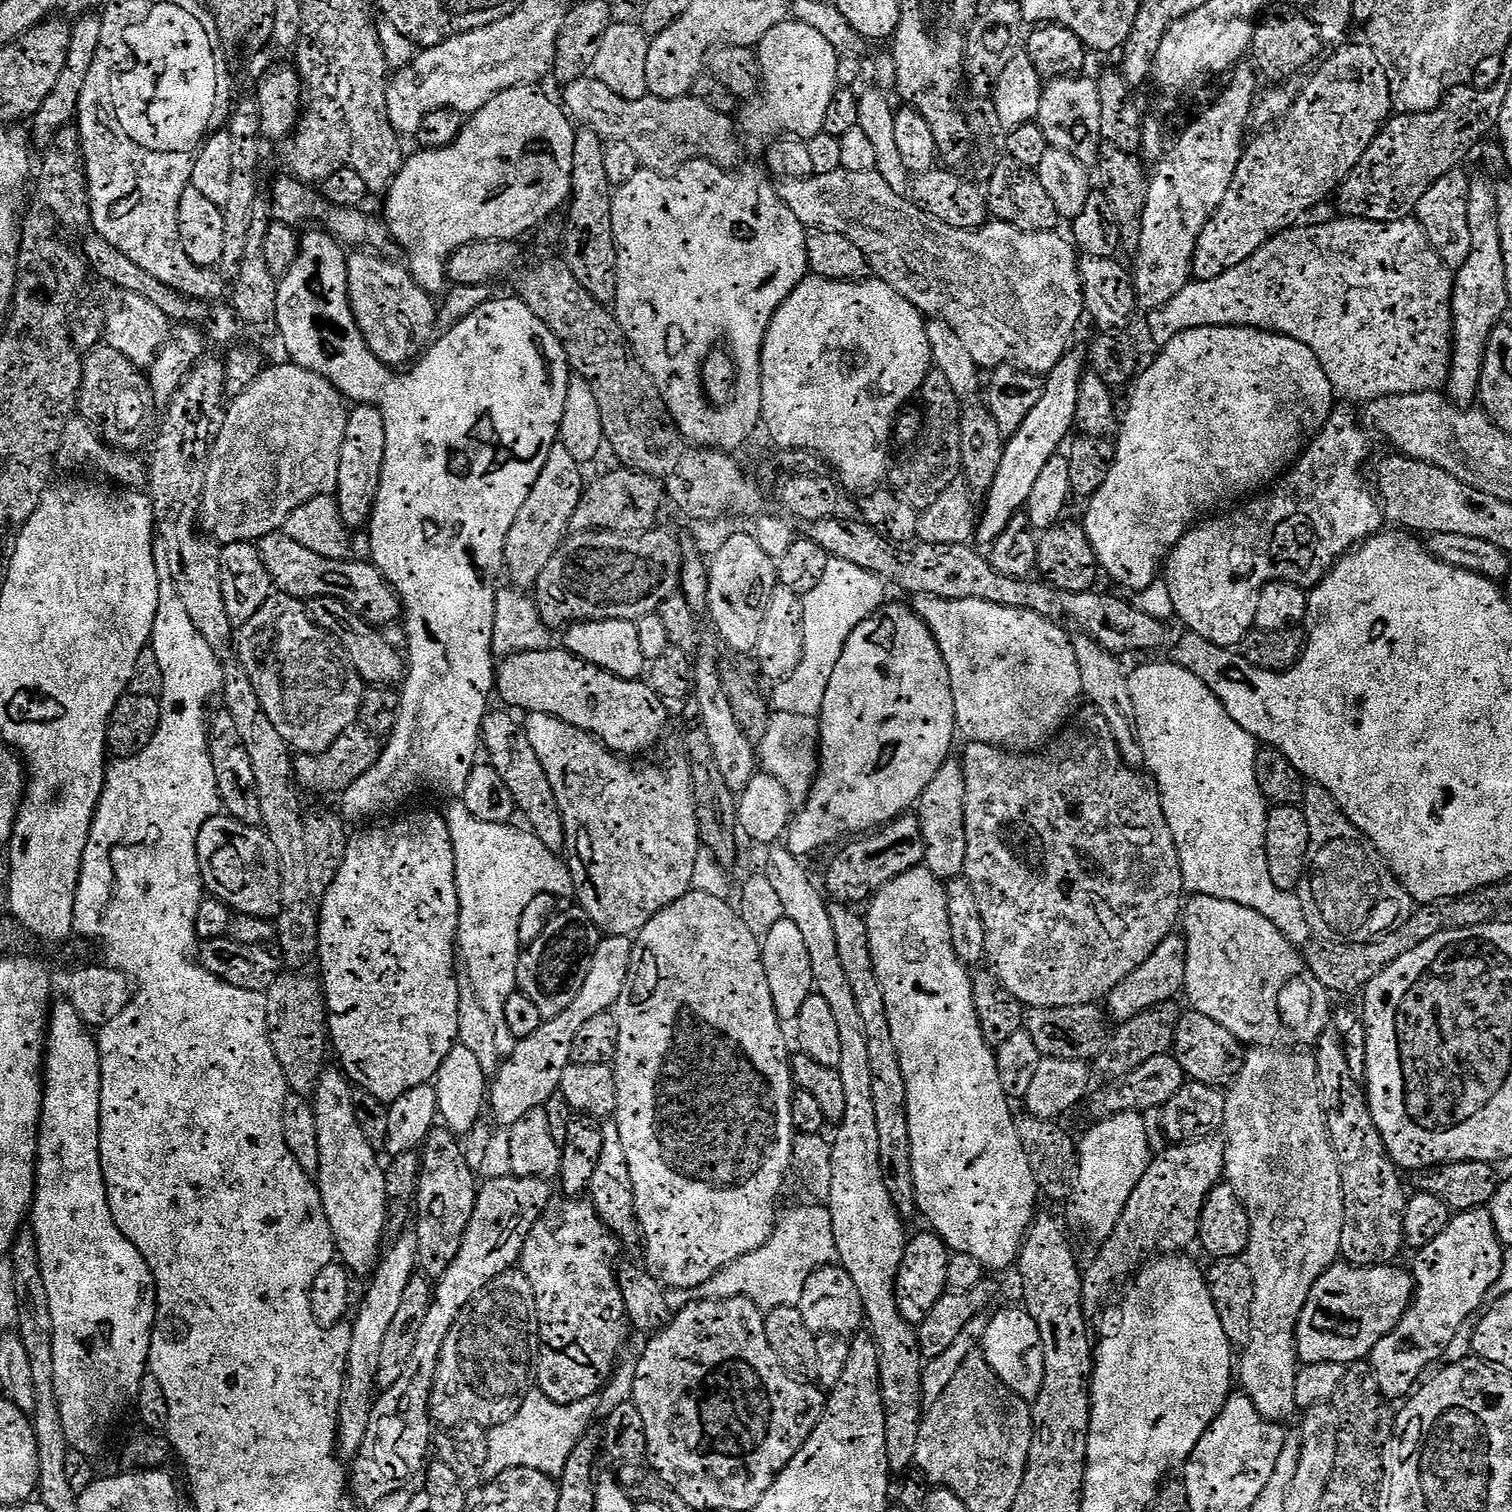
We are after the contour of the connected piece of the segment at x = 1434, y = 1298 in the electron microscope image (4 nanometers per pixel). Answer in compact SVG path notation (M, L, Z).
M1486 1210L1463 1211L1455 1215L1449 1225L1436 1239L1432 1240L1426 1247L1417 1251L1413 1273L1413 1301L1417 1304L1428 1304L1432 1312L1432 1324L1440 1328L1440 1324L1452 1324L1452 1332L1456 1334L1464 1326L1468 1319L1487 1300L1495 1283L1497 1282L1503 1266L1504 1245L1497 1238L1494 1230L1492 1215Z

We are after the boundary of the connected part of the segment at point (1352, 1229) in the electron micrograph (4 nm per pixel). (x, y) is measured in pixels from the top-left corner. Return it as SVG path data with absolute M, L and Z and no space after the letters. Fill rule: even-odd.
M1372 1128L1372 1148L1356 1148L1360 1156L1344 1156L1348 1148L1340 1148L1336 1136L1331 1138L1336 1157L1339 1160L1339 1174L1342 1178L1343 1226L1341 1259L1355 1268L1372 1268L1374 1265L1391 1265L1405 1247L1405 1208L1408 1192L1405 1192L1401 1173L1388 1157L1381 1132Z

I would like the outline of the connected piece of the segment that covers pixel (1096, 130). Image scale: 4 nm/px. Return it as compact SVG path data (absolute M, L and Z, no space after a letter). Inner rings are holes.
M1083 75L1063 76L1044 85L1042 102L1034 123L1045 136L1049 148L1057 148L1076 158L1083 166L1095 165L1100 153L1100 119L1102 102L1100 86L1095 79L1083 80Z

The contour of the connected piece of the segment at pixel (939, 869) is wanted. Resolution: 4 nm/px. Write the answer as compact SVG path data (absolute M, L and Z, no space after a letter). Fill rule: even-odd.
M949 758L934 774L930 786L922 790L918 801L920 830L924 843L923 867L941 882L959 880L966 866L966 830L964 829L964 799L966 782L964 765L959 759ZM920 808L920 809L919 809Z

